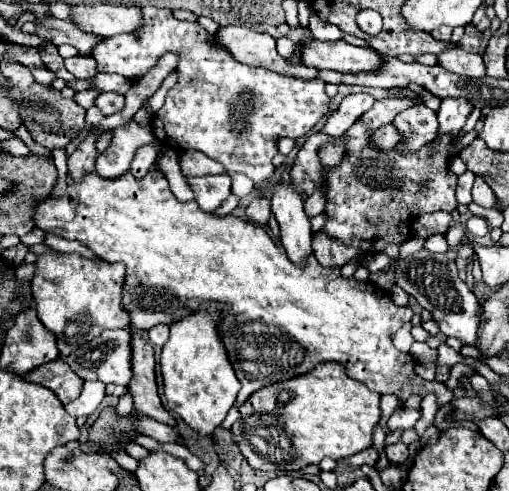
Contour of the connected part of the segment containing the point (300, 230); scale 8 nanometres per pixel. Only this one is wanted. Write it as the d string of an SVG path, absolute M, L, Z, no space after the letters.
M277 185L271 197L271 209L281 229L281 245L291 263L307 267L307 257L313 255L313 231L309 217L303 211L303 199L293 185Z

